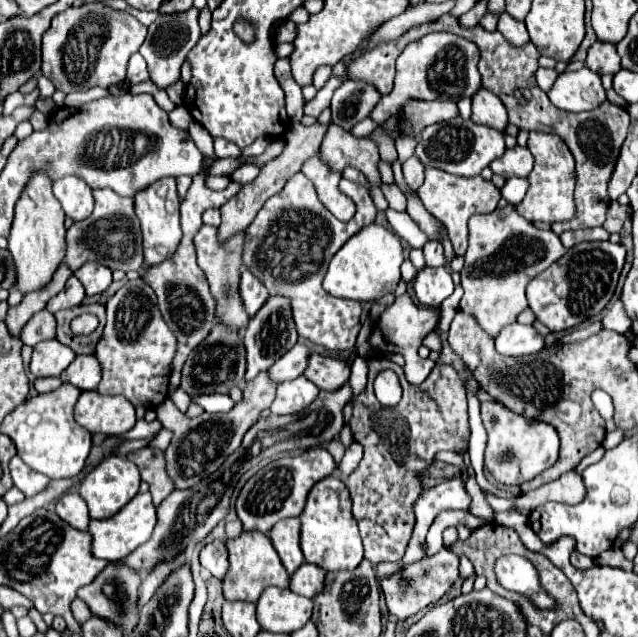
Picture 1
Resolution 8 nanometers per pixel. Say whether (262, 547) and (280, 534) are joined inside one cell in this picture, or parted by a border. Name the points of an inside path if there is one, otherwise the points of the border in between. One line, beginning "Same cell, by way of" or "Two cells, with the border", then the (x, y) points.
Two cells, with the border (267, 534), (276, 552), (278, 552), (283, 567), (291, 575)

